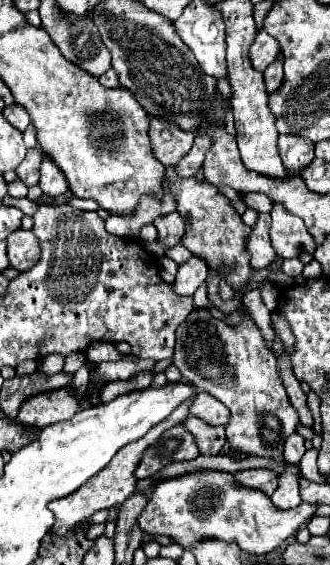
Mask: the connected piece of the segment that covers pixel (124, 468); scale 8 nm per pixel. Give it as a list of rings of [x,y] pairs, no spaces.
[[[193,398],[189,402],[183,402],[181,406],[177,406],[177,410],[173,410],[173,414],[169,414],[169,418],[165,418],[165,422],[161,422],[161,426],[153,426],[153,430],[149,430],[149,434],[145,434],[145,438],[141,438],[141,442],[133,442],[133,446],[125,446],[125,450],[121,450],[121,454],[117,454],[117,458],[113,458],[113,462],[109,462],[109,466],[105,466],[105,470],[101,470],[101,474],[95,474],[93,478],[89,478],[89,482],[85,482],[85,486],[77,488],[73,494],[69,494],[61,500],[53,500],[51,512],[55,514],[55,524],[51,526],[49,534],[65,536],[71,530],[75,530],[77,524],[91,518],[97,510],[123,504],[135,492],[137,478],[133,478],[133,470],[137,466],[137,458],[141,458],[141,450],[145,450],[145,446],[149,446],[149,442],[155,442],[165,430],[181,424],[189,414],[191,402],[193,402]]]

